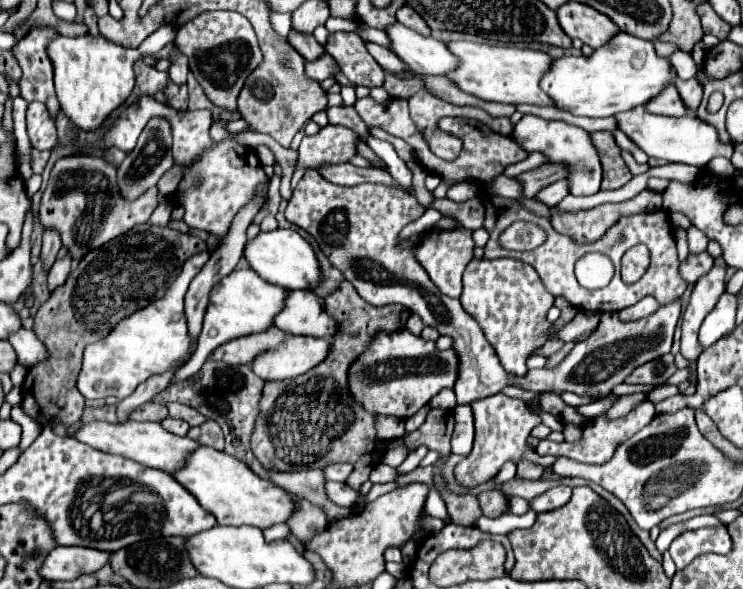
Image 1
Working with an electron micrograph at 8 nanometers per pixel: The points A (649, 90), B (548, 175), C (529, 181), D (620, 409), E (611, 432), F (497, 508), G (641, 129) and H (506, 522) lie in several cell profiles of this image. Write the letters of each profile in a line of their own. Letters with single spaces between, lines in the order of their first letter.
A
B C
D
E
F
G
H

